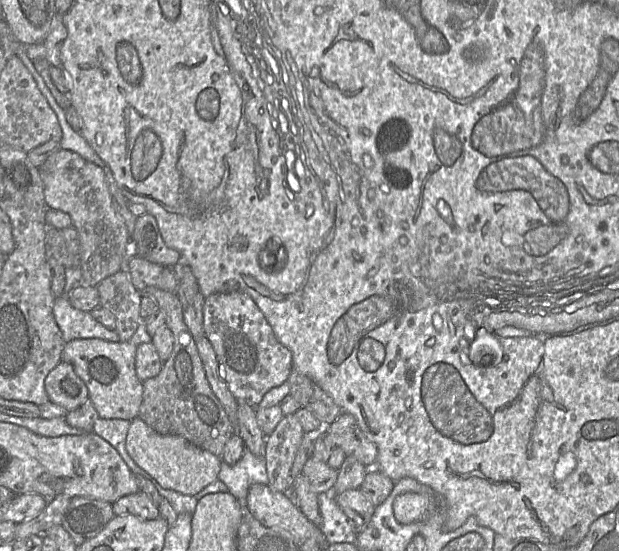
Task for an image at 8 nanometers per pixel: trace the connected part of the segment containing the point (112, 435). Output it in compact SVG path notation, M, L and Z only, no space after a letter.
M99 418L94 423L93 433L107 441L119 453L133 474L150 479L147 472L133 461L126 450L126 437L130 424L129 420Z

